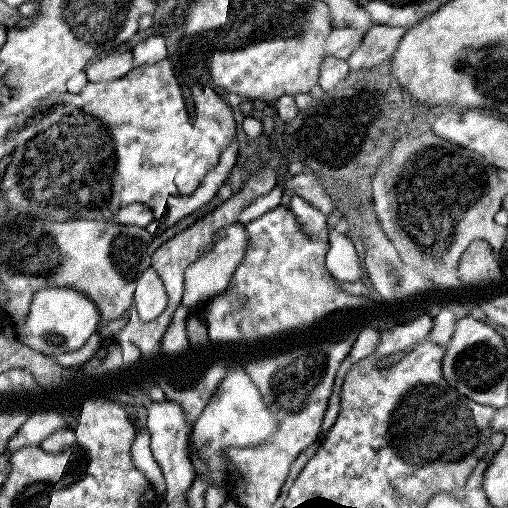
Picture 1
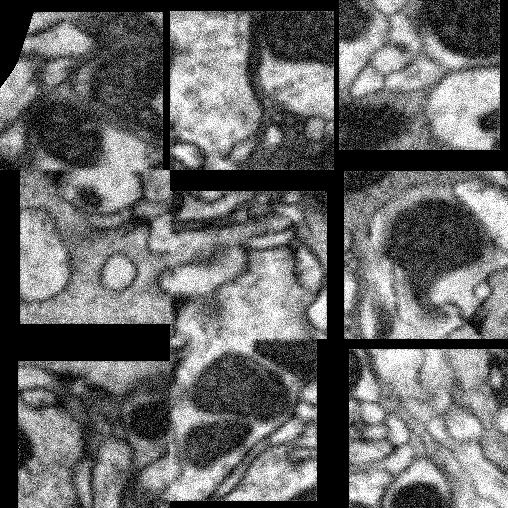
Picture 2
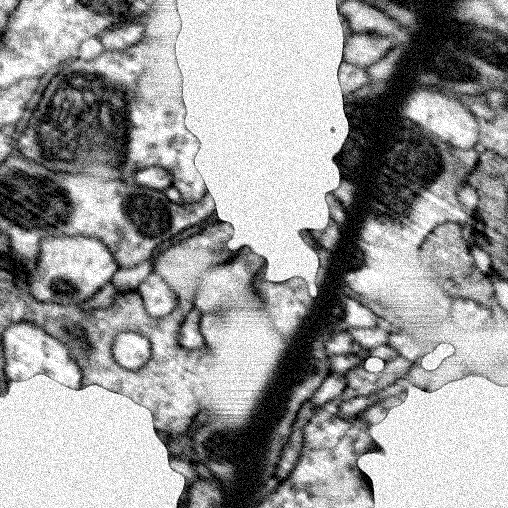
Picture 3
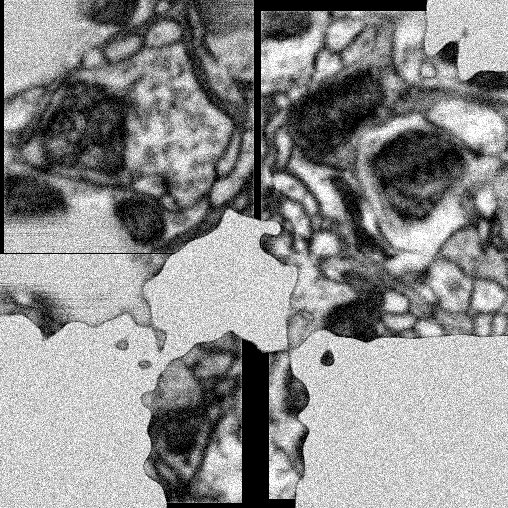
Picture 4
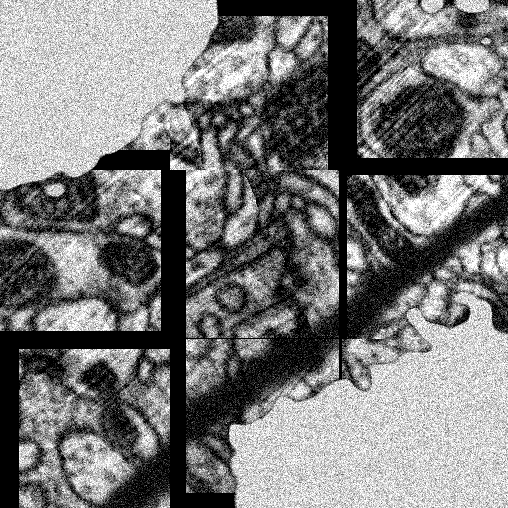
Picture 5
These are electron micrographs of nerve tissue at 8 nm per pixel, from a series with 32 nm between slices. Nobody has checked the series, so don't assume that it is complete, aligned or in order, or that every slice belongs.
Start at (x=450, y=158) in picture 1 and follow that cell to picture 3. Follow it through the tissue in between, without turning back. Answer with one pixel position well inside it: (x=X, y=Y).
(x=394, y=176)

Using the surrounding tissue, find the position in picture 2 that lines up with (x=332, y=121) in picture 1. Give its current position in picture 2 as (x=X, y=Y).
(x=346, y=126)

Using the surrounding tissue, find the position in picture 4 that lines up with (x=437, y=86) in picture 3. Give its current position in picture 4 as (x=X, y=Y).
(x=477, y=97)

